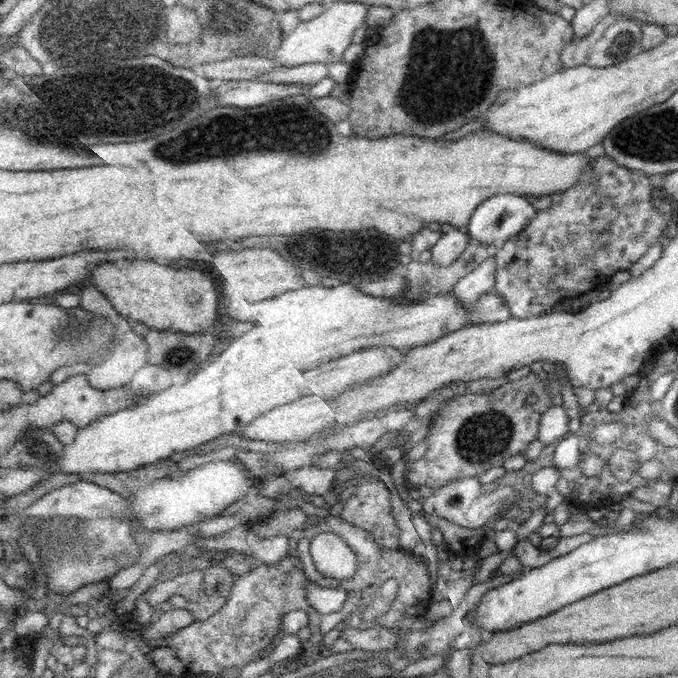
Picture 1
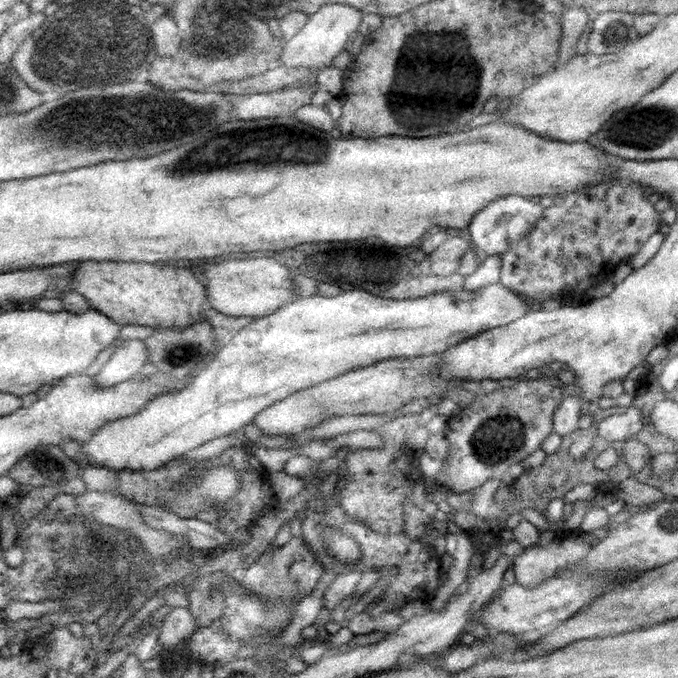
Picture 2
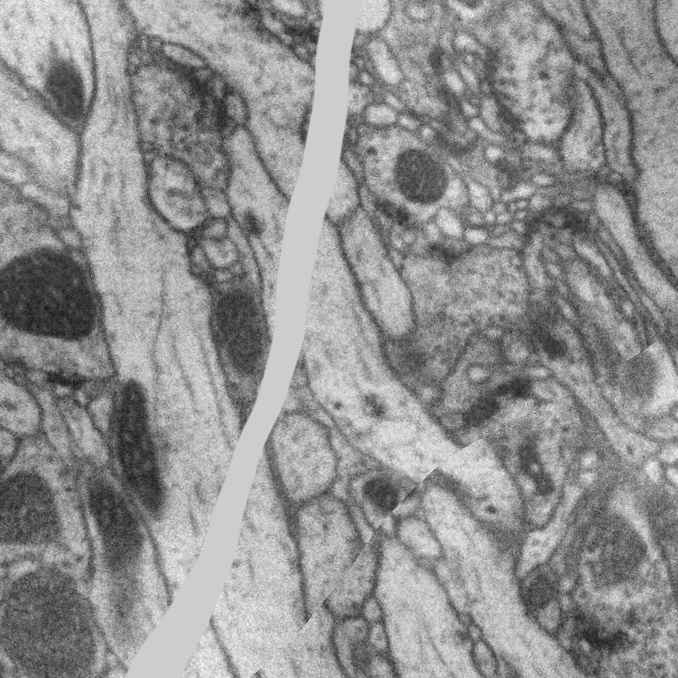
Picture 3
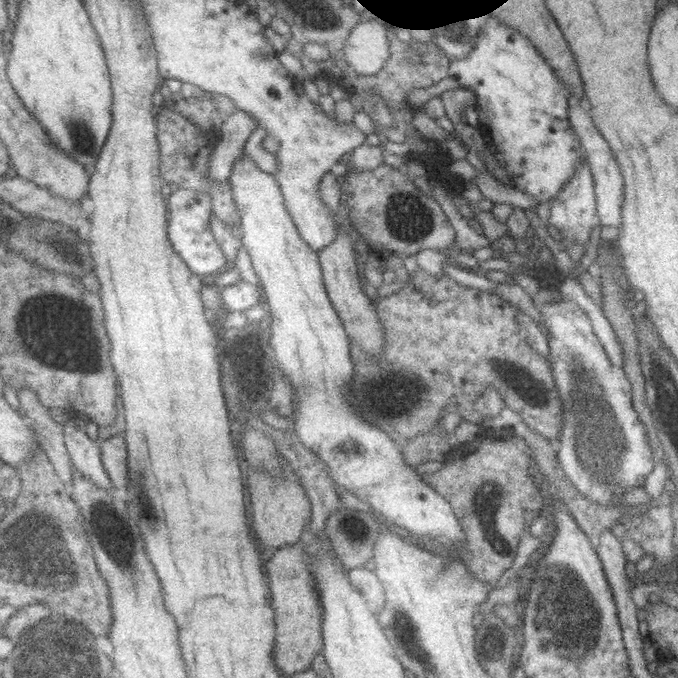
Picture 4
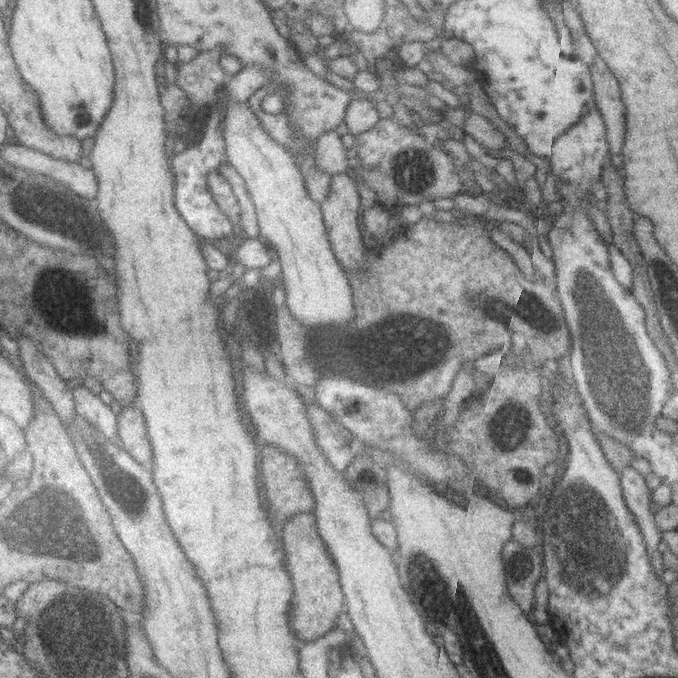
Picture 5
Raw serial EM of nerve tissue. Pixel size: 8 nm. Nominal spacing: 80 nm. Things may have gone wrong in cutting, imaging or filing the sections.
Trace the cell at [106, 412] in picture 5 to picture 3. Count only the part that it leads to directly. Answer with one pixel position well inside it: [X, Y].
[85, 436]

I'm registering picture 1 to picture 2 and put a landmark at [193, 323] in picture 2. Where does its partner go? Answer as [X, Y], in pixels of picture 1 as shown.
[201, 323]

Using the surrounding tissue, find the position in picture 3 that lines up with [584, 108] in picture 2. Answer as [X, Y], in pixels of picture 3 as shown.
[52, 141]

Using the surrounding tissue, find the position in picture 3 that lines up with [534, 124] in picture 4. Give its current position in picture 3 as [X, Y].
[544, 77]

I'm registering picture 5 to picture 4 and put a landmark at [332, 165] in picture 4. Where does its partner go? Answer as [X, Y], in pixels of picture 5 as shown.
[334, 124]

